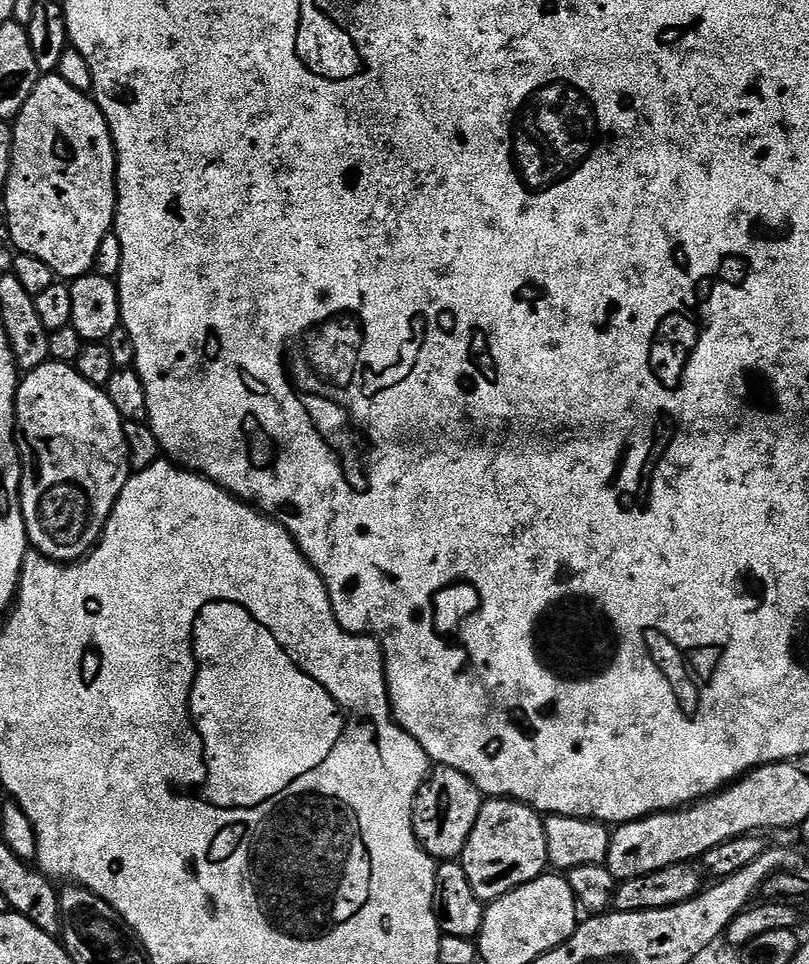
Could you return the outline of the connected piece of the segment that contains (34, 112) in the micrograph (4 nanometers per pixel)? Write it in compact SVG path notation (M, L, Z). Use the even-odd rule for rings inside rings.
M44 74L34 86L26 106L15 116L11 130L12 165L8 171L8 186L2 194L2 212L10 226L10 244L16 247L17 253L25 252L46 262L46 266L65 281L89 275L96 267L102 238L113 231L116 223L116 146L102 110L95 99L74 90L60 75Z

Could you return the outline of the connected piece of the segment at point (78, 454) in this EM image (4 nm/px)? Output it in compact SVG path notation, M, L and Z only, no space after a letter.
M49 362L38 366L33 372L23 373L22 379L16 386L16 450L24 465L26 480L22 489L22 514L28 531L28 543L41 556L48 556L51 560L61 562L75 562L84 559L100 542L100 535L104 533L104 527L108 524L110 514L130 478L130 461L128 459L128 441L124 439L124 420L114 410L114 402L110 402L107 391L82 378L78 370L71 364L58 364Z

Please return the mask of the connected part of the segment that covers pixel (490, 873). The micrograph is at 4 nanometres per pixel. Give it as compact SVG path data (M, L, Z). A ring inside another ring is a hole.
M488 798L481 803L478 822L474 822L474 830L470 830L470 838L458 857L458 862L466 870L466 878L470 878L470 886L477 898L482 902L497 900L510 894L518 886L534 882L539 876L545 875L549 863L544 822L545 817L541 813L520 800Z

